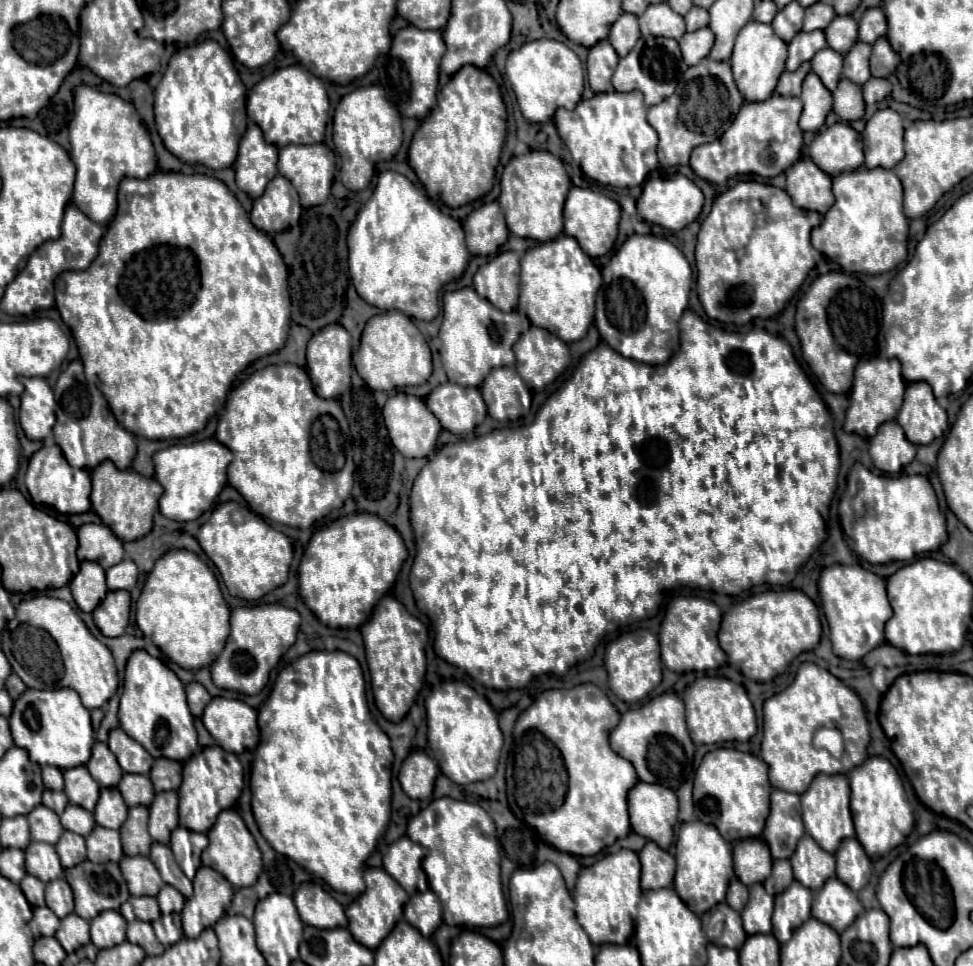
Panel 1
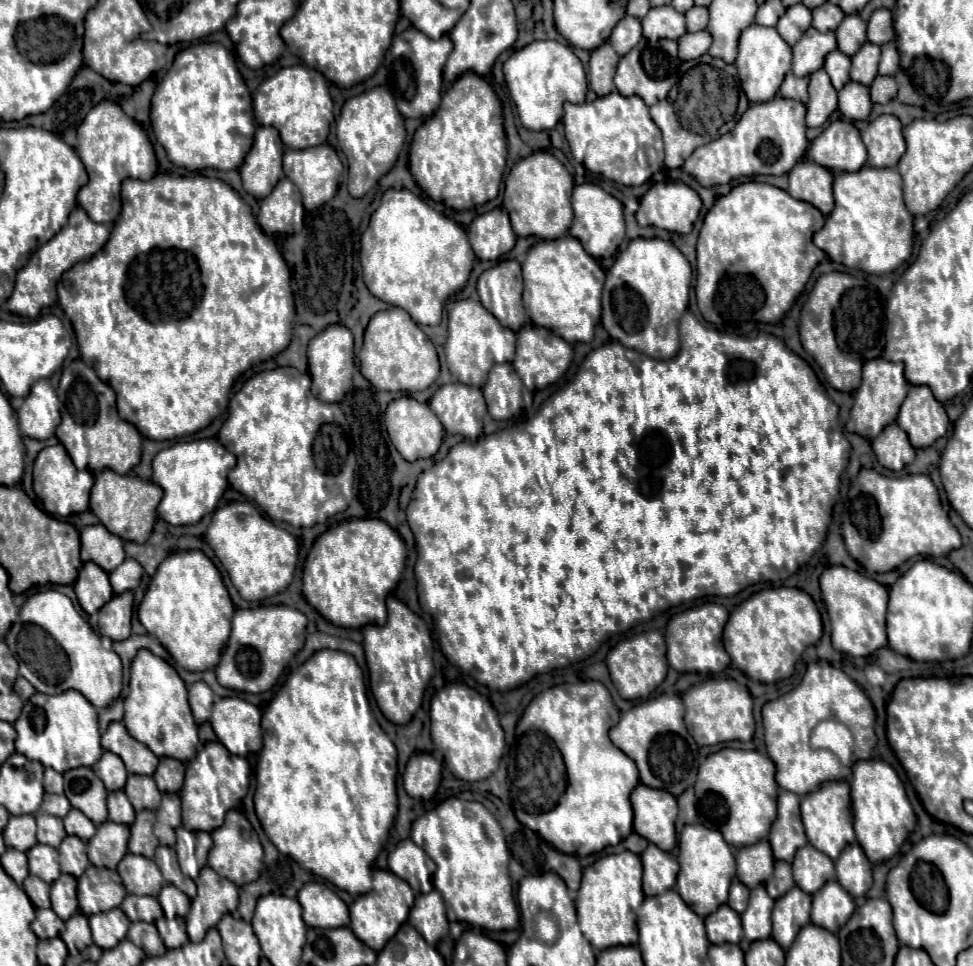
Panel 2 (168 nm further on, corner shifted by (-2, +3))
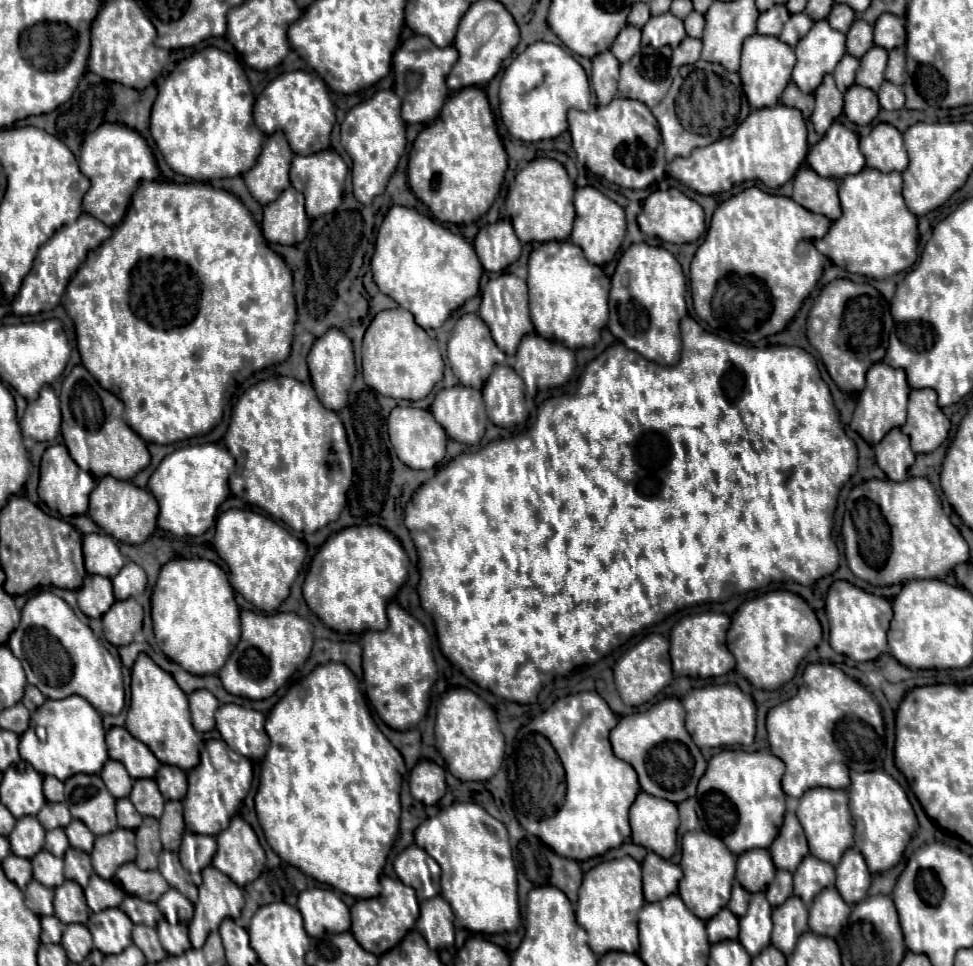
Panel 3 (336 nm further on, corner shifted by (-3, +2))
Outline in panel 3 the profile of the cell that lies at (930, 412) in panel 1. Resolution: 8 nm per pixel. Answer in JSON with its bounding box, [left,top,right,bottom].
[901,390,949,454]

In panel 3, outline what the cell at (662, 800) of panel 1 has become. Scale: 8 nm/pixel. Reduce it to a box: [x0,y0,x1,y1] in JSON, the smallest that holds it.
[629,792,679,860]

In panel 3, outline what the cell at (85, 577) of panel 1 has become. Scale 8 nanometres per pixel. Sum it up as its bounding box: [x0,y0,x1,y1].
[77,576,115,618]

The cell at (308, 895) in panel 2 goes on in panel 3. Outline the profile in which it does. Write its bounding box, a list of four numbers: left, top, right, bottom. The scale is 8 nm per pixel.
[297,888,351,938]

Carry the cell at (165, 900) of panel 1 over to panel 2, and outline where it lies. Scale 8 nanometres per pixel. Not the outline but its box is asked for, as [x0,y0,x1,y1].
[158,885,190,919]

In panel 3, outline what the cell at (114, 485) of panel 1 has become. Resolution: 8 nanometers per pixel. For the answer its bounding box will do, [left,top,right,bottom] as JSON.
[87,476,159,544]

